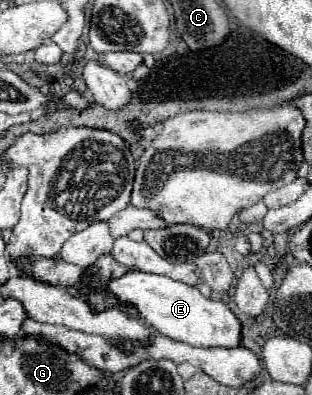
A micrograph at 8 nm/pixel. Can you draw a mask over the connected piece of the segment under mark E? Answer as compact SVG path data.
M128 271L122 277L112 277L108 289L90 289L90 293L110 293L120 303L136 307L138 315L146 319L158 333L182 341L194 347L238 347L240 345L240 321L224 301L202 297L202 293L182 281L174 281L166 275L154 275L144 271Z

